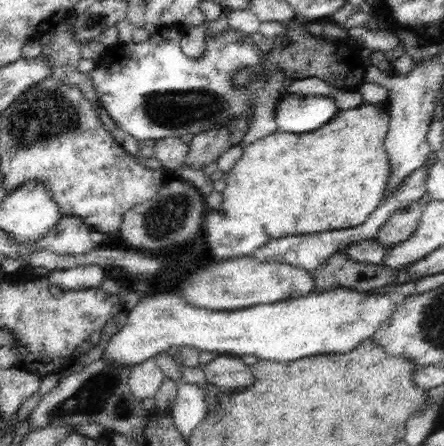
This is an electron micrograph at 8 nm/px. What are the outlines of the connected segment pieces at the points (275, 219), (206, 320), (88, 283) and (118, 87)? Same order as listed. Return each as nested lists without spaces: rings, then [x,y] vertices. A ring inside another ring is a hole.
[[[362,103],[358,107],[346,110],[340,109],[335,115],[328,124],[324,124],[316,132],[308,132],[304,136],[292,136],[292,133],[289,132],[276,131],[244,147],[241,158],[226,173],[226,187],[222,192],[223,203],[217,210],[222,211],[222,213],[232,218],[239,216],[252,218],[252,220],[258,218],[256,221],[258,221],[258,224],[263,227],[264,232],[271,239],[279,239],[290,235],[305,235],[354,228],[355,226],[364,224],[366,219],[374,212],[374,209],[382,202],[384,192],[386,192],[386,184],[388,184],[388,178],[390,178],[390,161],[385,149],[385,140],[389,129],[389,111],[384,106]]]
[[[335,288],[329,291],[310,291],[306,296],[297,296],[272,304],[257,304],[236,310],[213,311],[188,304],[180,295],[167,291],[142,296],[129,310],[124,327],[110,338],[105,354],[107,362],[115,368],[138,364],[154,358],[158,352],[167,352],[171,347],[190,347],[200,352],[215,352],[221,355],[256,356],[259,360],[290,363],[300,358],[324,354],[345,354],[372,338],[376,330],[392,317],[392,312],[402,300],[392,300],[388,294],[358,292],[350,288]]]
[[[102,265],[76,266],[68,270],[51,271],[47,279],[64,290],[100,288],[106,278],[106,267]]]
[[[181,25],[161,26],[144,42],[108,49],[90,71],[102,106],[118,128],[139,142],[200,134],[244,119],[268,84],[262,69],[264,51],[248,33],[230,26],[217,35],[208,33],[204,54],[190,58],[181,49],[182,32]],[[242,68],[253,68],[259,75],[248,84],[234,85],[232,78]]]

